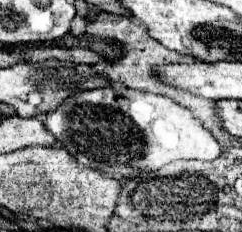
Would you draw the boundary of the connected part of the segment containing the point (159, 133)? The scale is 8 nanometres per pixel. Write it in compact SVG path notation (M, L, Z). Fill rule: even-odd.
M121 86L85 90L65 98L57 110L37 114L37 118L77 162L113 178L155 172L175 160L215 160L221 154L221 144L187 108L145 90Z

